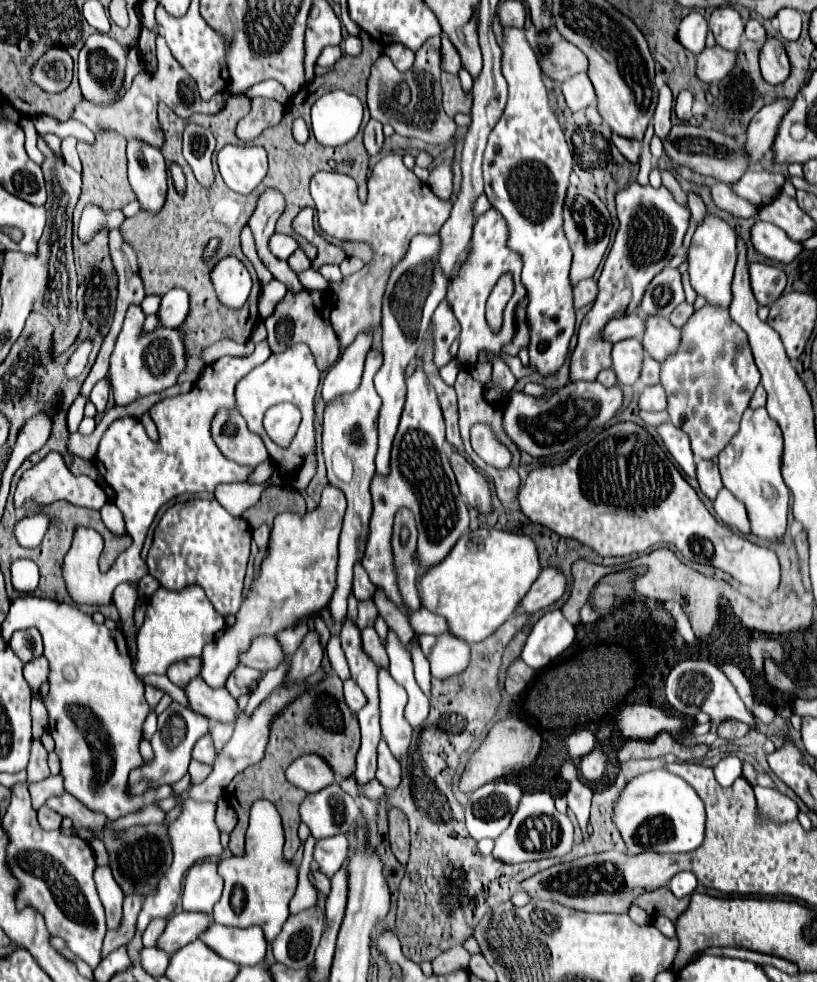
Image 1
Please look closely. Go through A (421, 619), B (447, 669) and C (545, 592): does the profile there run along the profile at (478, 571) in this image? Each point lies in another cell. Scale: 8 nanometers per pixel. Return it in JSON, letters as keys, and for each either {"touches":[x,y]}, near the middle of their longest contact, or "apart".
{"A":{"touches":[437,614]},"B":{"touches":[459,637]},"C":{"touches":[530,588]}}

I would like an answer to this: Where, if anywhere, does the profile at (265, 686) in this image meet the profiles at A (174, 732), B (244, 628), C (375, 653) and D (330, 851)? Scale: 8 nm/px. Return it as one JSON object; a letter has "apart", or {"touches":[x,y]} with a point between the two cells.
{"A":"apart","B":"apart","C":"apart","D":"apart"}

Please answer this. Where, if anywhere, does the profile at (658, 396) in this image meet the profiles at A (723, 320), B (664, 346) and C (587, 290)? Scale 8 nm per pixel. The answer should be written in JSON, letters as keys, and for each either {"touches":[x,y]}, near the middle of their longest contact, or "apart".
{"A":{"touches":[666,395]},"B":"apart","C":"apart"}

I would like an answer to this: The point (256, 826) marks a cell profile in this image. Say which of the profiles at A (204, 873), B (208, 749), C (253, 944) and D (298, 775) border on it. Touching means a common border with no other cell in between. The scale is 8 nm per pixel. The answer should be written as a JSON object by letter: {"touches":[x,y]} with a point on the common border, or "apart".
{"A":{"touches":[222,888]},"B":"apart","C":{"touches":[245,927]},"D":"apart"}

